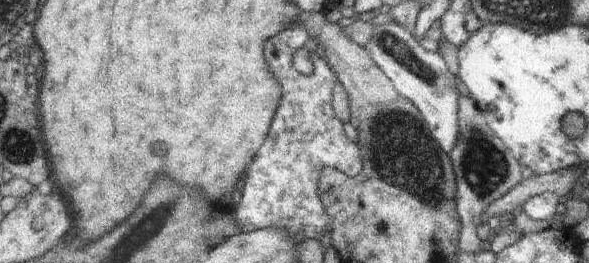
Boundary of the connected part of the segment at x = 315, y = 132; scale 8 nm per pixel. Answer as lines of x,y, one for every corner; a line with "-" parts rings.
289,26
275,34
263,44
263,54
269,70
275,74
279,86
281,86
281,100
275,112
275,118
271,121
271,126
259,148
257,156
251,166
247,166
247,174
242,179
241,190
237,194
237,226
238,232
246,233
264,228
283,228
287,234
297,236
295,242
305,242
305,240
320,240
325,232
331,232
331,218
325,214
325,208
319,200
318,182
320,172
324,168
331,167
340,170
342,173
356,174
361,170
361,150
357,142
345,136
343,123
333,110
333,88
337,78
329,68
328,62
315,52
315,58
308,54
308,59
312,62
314,70
309,75
302,75
293,67
293,54
308,45
309,36
301,26

